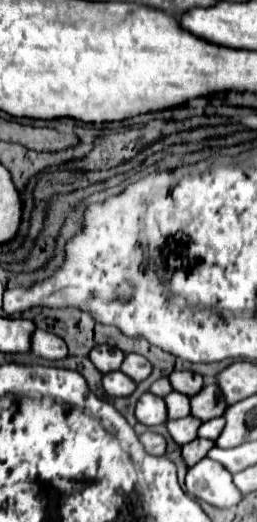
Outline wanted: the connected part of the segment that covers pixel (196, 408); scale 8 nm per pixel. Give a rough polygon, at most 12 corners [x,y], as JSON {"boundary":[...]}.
{"boundary":[[217,384],[191,398],[191,414],[203,422],[223,416],[225,398]]}

